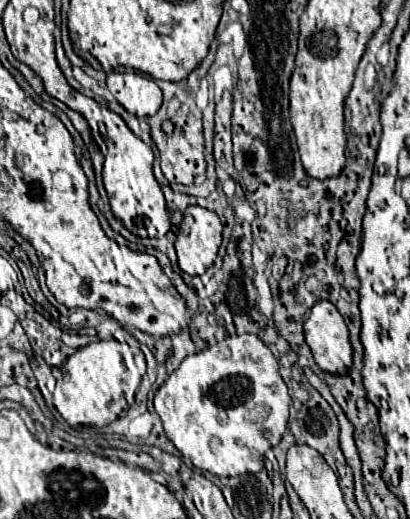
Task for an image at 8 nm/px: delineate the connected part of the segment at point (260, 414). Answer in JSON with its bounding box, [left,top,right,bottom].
[155,333,291,477]

